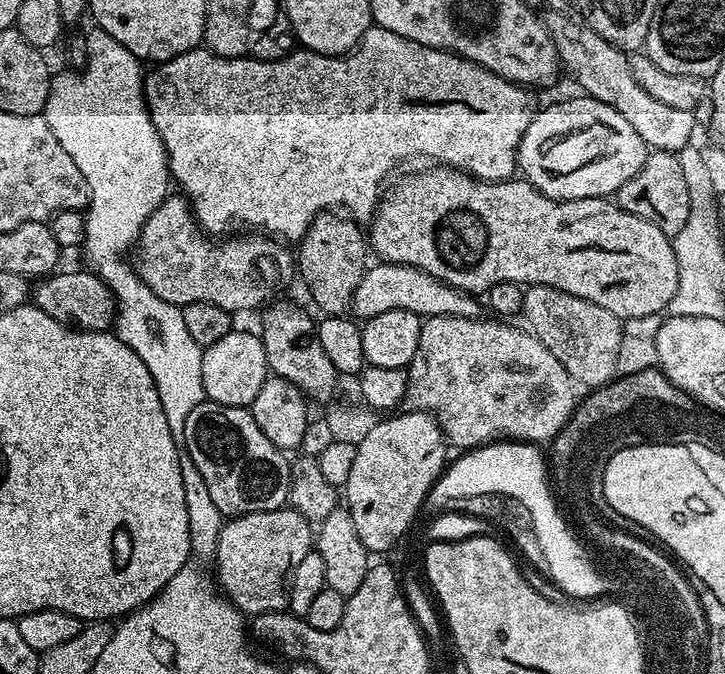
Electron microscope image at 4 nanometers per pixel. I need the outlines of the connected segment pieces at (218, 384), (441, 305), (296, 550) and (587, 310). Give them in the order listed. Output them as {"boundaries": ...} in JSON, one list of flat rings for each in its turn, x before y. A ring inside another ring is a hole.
{"boundaries":[[[233,331,204,349,202,386,205,397,216,404,248,408,258,398,258,390,262,390,269,375,266,350,259,336]],[[374,263,365,271,364,277,354,290,350,312,357,321,378,318,386,310,410,310,421,318,430,316,453,316,454,318,477,319,482,312,480,304,471,292,463,292,449,284,443,284,438,278,422,270,410,267,409,264],[481,308,481,312,480,312]],[[290,506,233,516,218,534,214,576,223,595,231,600,239,612,249,617,282,612,288,606,288,581,294,566,298,566,298,562,302,562,302,558,306,558,313,548,313,525]],[[534,284,524,288,522,320,525,320,523,323,532,335,542,342,542,346,546,346,546,350,550,350,550,354,562,362,577,385,586,384,589,389,598,388,617,375,618,350,624,330,622,322,610,314,610,310,602,310,602,306,586,298]]]}

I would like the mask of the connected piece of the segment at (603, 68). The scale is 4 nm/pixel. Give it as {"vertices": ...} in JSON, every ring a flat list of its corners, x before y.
{"vertices":[[552,4,542,12,544,25,552,35,561,69,569,72,583,91,606,106,614,106,626,122,642,138,644,145,652,152,671,152,679,154,690,142,691,132,698,128,695,118,686,110,677,110,675,106,666,106,658,102,652,94,646,94,632,73,629,57,615,48,606,38,602,38,583,19,575,20,572,12,564,4]]}

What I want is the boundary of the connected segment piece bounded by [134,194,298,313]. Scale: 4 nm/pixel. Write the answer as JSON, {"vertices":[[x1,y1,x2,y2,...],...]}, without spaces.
{"vertices":[[172,194,158,205,154,214,150,214,150,218,146,218,138,241,140,261,135,261,134,267,140,280,146,282,146,286,150,286,150,290,154,290,154,294,158,294,158,298,171,304,183,306,194,302,210,302,210,306,222,306,222,310,231,313,241,309,260,310,273,299,271,296,279,288,284,290,289,287,298,272,297,261,291,251,288,253,284,249,287,247,279,239,265,238,260,234,241,236,244,236,241,240,224,238,219,242,209,238,204,229,197,224,187,199,183,195]]}

